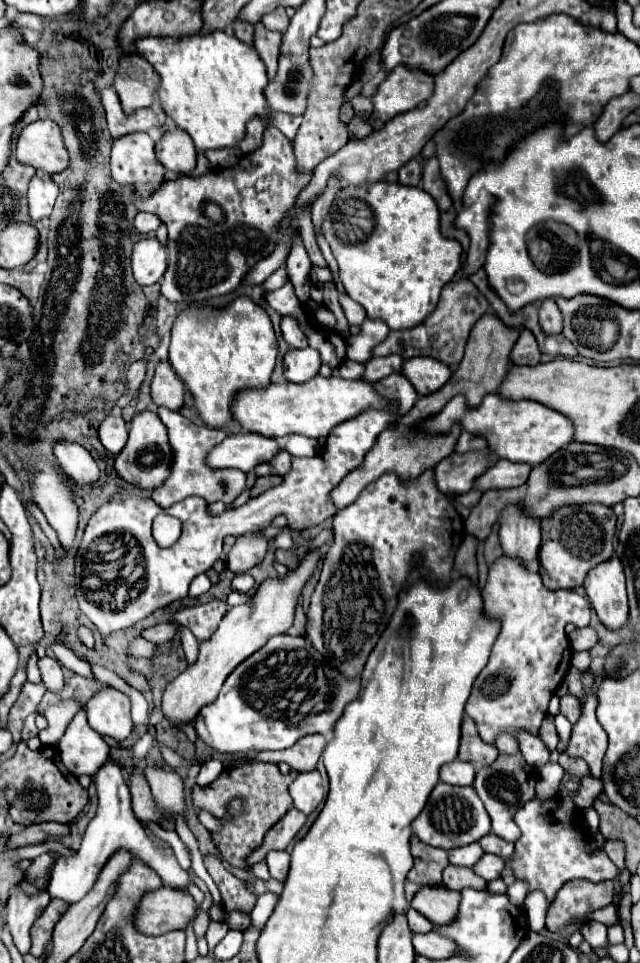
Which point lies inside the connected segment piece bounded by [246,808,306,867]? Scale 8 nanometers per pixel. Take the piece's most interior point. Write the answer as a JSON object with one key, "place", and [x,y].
{"place":[280,835]}

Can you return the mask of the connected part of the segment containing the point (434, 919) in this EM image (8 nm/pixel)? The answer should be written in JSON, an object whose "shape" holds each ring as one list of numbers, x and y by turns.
{"shape":[[422,886,412,898,412,908,424,914,432,924,446,924,454,920,460,892,444,886]]}

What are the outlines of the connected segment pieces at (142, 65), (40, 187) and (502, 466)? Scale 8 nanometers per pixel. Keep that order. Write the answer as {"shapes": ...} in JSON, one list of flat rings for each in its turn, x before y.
{"shapes":[[[132,54,128,60,122,60,114,78,114,90,120,96,126,116,132,116,140,108,150,108,158,84,158,74,146,58]],[[34,176,28,188,28,206,30,206,30,218,34,222,46,218,52,214,54,202,58,196,58,184,54,180,42,180]],[[498,460,494,466,490,466,482,476,478,476,472,484,474,490,486,492,492,488,514,488,522,486,528,480,530,464,516,464,510,460]]]}

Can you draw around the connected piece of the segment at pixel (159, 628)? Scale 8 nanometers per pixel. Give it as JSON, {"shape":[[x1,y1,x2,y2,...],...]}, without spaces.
{"shape":[[166,622,166,624,156,624,148,630,144,630,142,636,154,644,166,644,176,636,176,632,178,632,178,626,174,622]]}

